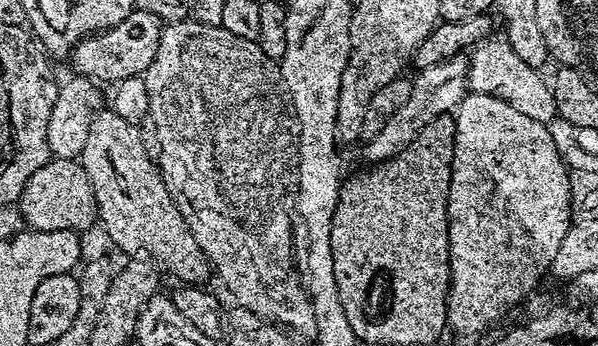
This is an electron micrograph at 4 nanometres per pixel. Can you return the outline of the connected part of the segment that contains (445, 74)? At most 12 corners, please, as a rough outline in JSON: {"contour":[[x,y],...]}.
{"contour":[[458,54],[420,67],[405,100],[363,148],[387,160],[465,95]]}

